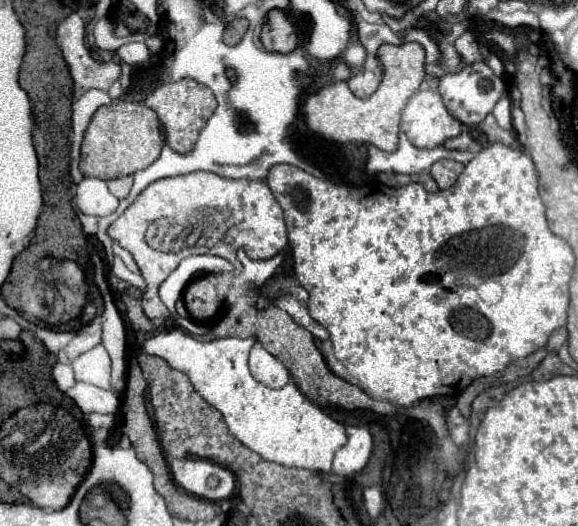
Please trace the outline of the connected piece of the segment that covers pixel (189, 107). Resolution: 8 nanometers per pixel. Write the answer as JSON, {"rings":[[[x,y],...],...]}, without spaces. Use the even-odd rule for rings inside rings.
{"rings":[[[181,79],[177,83],[165,83],[165,85],[157,87],[153,93],[147,95],[145,105],[157,113],[157,117],[165,129],[167,145],[177,153],[187,153],[189,149],[193,149],[201,127],[213,115],[213,109],[217,109],[213,91],[193,79]]]}

